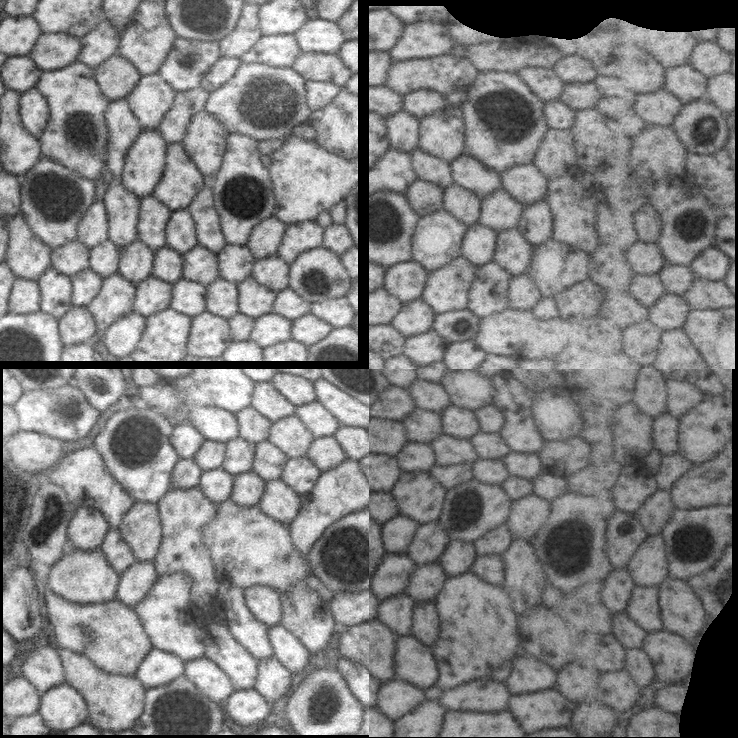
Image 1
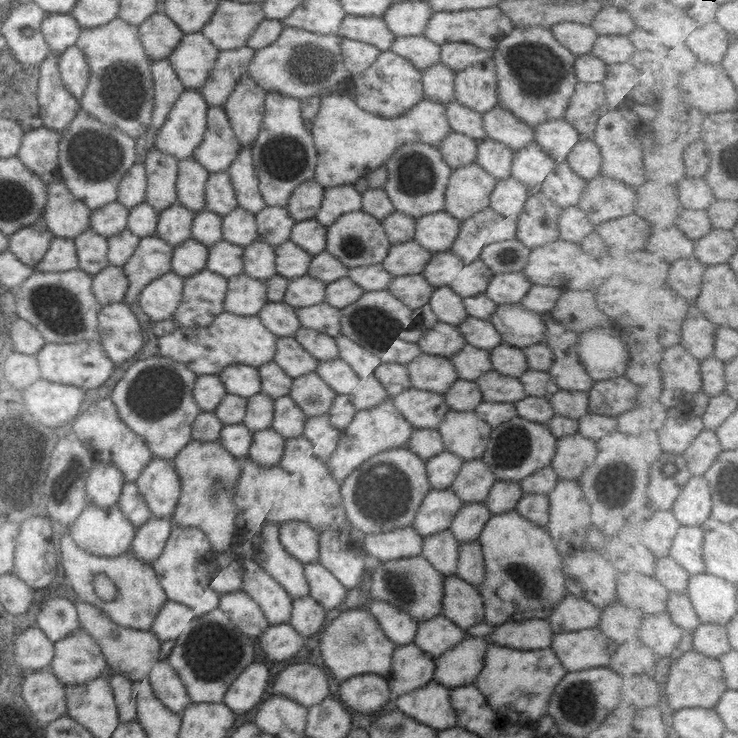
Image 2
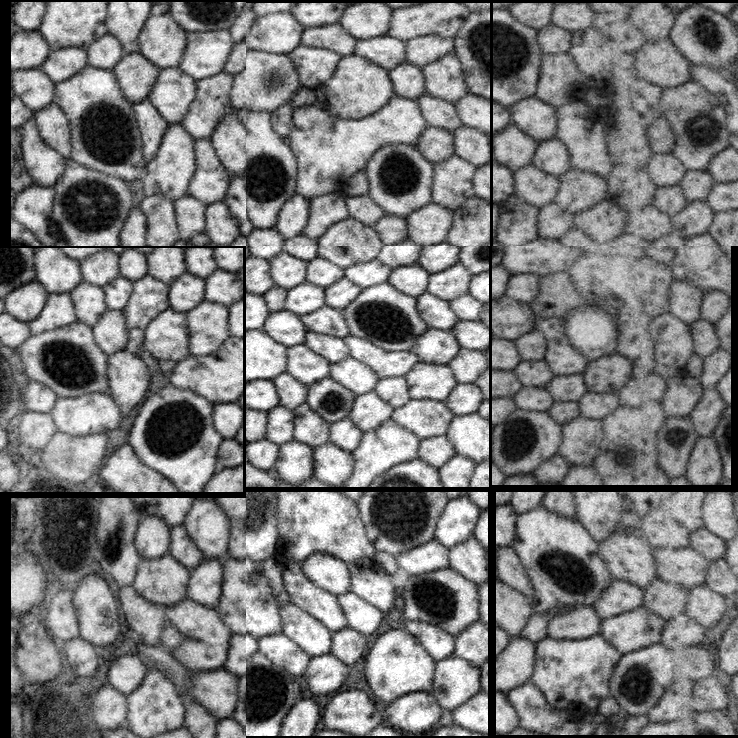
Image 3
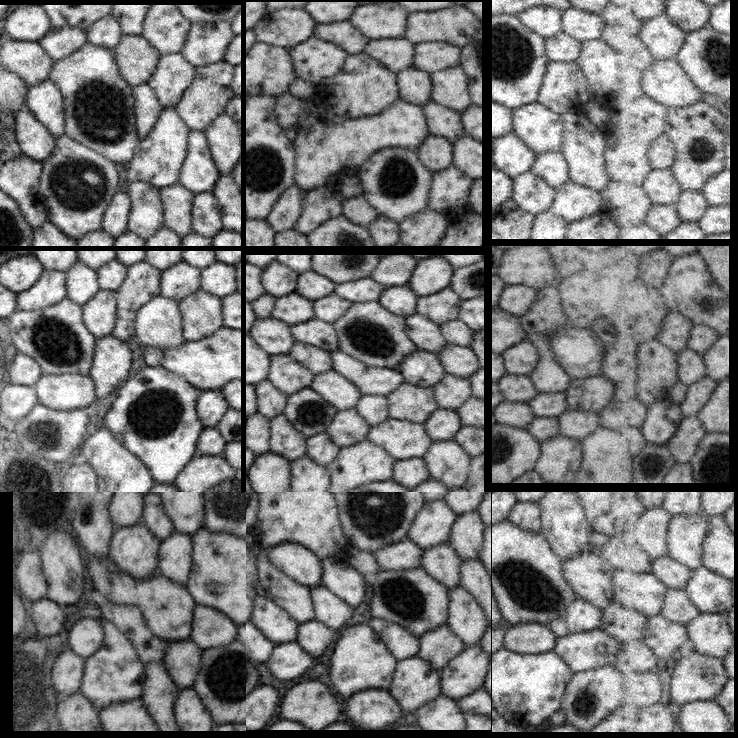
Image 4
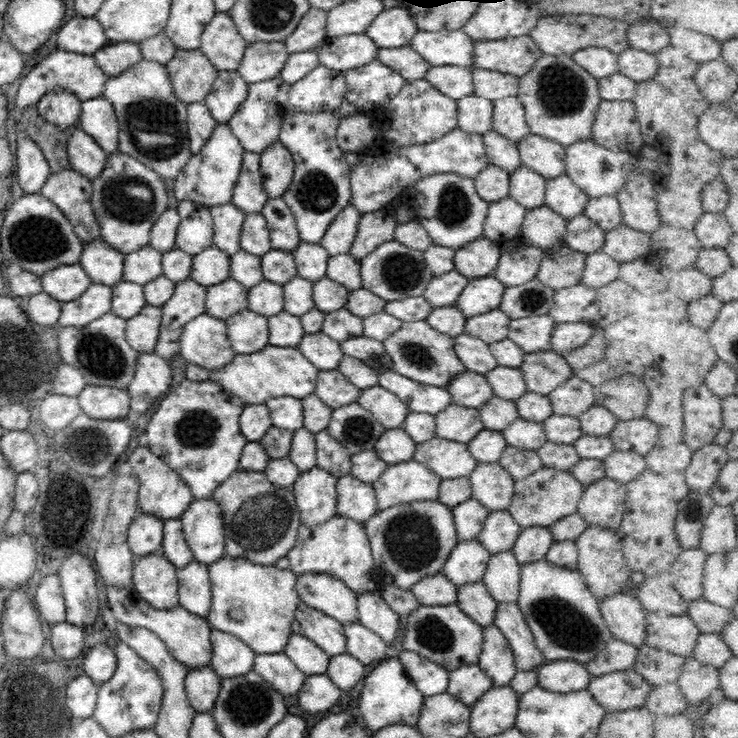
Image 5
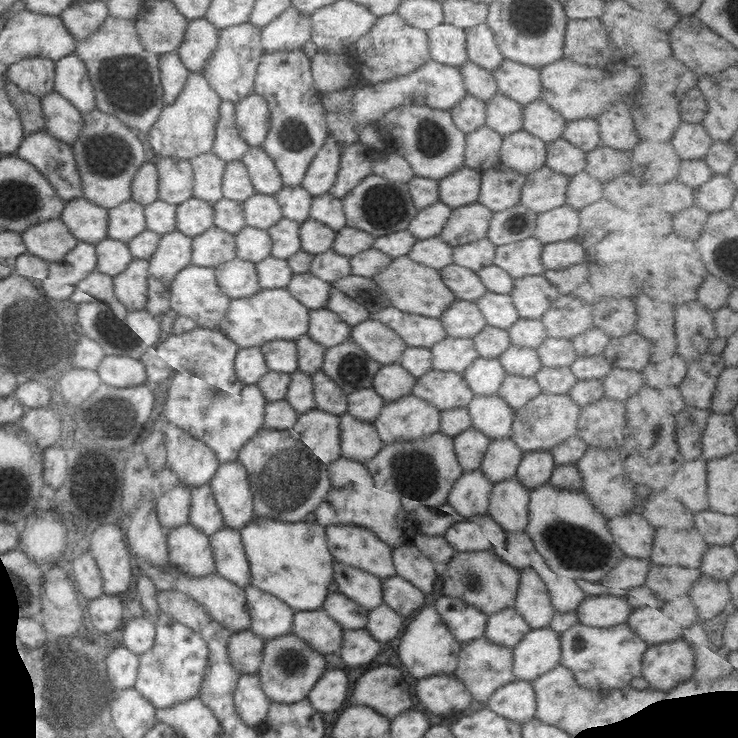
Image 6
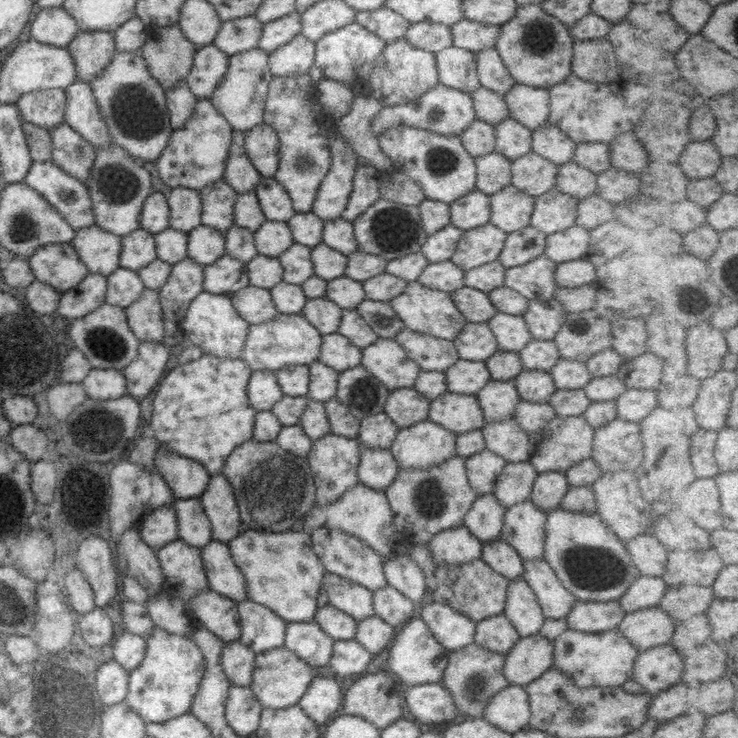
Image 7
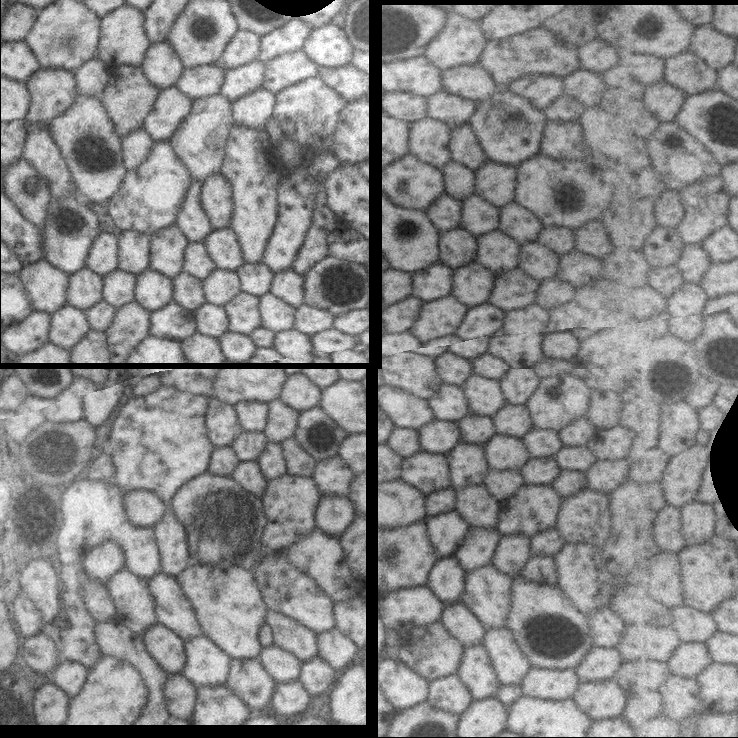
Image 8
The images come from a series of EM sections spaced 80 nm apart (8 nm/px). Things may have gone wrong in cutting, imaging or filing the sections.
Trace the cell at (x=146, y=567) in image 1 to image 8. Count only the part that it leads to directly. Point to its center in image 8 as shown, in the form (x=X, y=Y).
(x=173, y=610)

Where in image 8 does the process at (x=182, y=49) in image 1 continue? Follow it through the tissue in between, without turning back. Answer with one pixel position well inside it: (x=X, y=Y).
(x=200, y=82)

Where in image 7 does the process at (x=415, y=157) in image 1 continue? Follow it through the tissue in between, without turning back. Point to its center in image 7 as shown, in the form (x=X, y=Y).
(x=489, y=107)

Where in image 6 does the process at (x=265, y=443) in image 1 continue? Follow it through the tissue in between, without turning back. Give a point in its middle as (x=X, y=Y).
(x=328, y=398)

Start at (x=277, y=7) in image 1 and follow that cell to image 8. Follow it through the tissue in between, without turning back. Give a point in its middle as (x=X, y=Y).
(x=290, y=39)

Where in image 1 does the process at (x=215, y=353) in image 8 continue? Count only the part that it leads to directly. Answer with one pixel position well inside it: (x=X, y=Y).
(x=164, y=344)

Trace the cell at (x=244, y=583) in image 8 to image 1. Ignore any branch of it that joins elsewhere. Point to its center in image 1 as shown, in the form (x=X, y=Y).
(x=166, y=614)

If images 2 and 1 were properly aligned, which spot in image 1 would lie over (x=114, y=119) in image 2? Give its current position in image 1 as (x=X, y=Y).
(x=75, y=162)

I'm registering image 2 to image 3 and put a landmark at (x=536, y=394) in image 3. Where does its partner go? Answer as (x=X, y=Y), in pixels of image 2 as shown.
(x=538, y=406)

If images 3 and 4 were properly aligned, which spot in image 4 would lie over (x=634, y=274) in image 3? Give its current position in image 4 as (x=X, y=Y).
(x=625, y=297)

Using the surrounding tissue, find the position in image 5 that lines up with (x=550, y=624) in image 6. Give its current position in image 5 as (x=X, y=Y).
(x=512, y=686)

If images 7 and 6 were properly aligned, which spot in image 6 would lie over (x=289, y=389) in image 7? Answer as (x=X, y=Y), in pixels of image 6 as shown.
(x=277, y=365)

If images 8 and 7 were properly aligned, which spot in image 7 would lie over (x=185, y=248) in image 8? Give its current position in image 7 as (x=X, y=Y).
(x=237, y=204)

